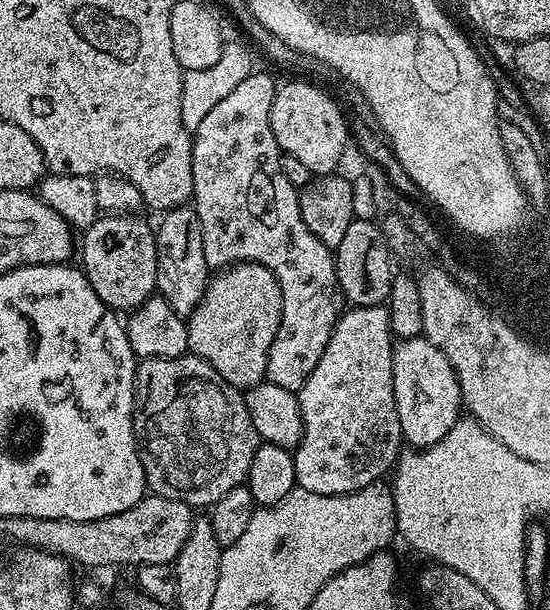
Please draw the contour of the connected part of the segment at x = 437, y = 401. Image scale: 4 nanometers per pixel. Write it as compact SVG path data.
M424 335L398 340L393 345L392 382L402 438L411 449L427 448L440 442L460 418L464 407L457 375L445 354Z

